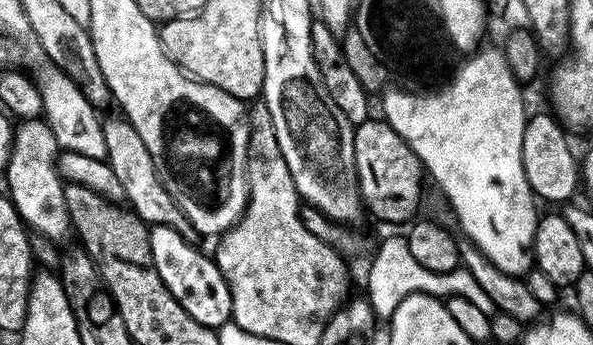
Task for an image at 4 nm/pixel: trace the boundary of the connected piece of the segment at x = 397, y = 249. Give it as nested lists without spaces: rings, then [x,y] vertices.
[[[402,234],[391,235],[385,238],[381,245],[376,246],[375,255],[367,273],[367,292],[365,297],[372,305],[374,314],[383,319],[392,318],[398,302],[417,292],[429,296],[429,298],[448,299],[451,296],[463,297],[471,305],[478,307],[478,310],[484,315],[492,318],[496,314],[496,307],[491,297],[483,292],[483,289],[476,284],[475,279],[471,277],[468,270],[464,267],[458,267],[455,270],[448,270],[447,273],[432,273],[425,269],[415,260],[407,245],[405,236]]]

